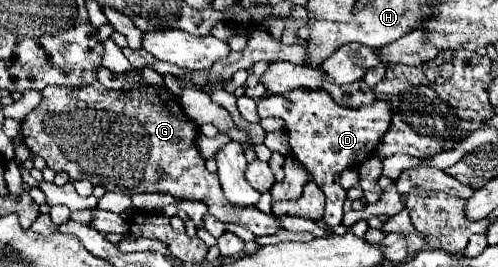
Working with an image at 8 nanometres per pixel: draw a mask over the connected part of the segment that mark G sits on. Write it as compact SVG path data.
M99 83L85 85L81 89L67 87L47 87L41 91L41 103L25 117L21 125L21 139L29 151L43 157L47 165L57 173L65 171L71 181L87 179L93 185L101 185L105 191L137 195L137 193L169 193L179 199L203 201L209 213L223 223L235 223L247 227L253 235L273 235L279 231L275 217L261 213L255 206L231 205L221 191L219 177L205 169L205 161L195 147L195 137L199 135L197 125L183 113L181 105L167 93L165 87L151 87L149 93L141 91L113 91Z

